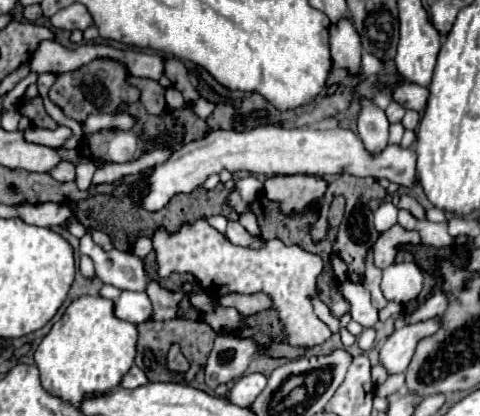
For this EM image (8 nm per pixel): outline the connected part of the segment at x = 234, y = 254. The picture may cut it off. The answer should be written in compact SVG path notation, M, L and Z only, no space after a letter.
M204 218L184 224L178 232L168 232L166 228L156 228L154 236L154 252L158 262L158 274L162 278L172 272L192 274L204 292L214 296L224 296L230 292L240 294L256 294L266 292L274 300L274 308L278 310L280 320L286 328L286 338L292 346L318 346L332 336L330 328L318 320L312 310L308 296L316 294L316 278L324 268L324 262L318 254L306 252L300 246L286 246L280 240L270 240L262 250L234 246L226 236L214 230Z

